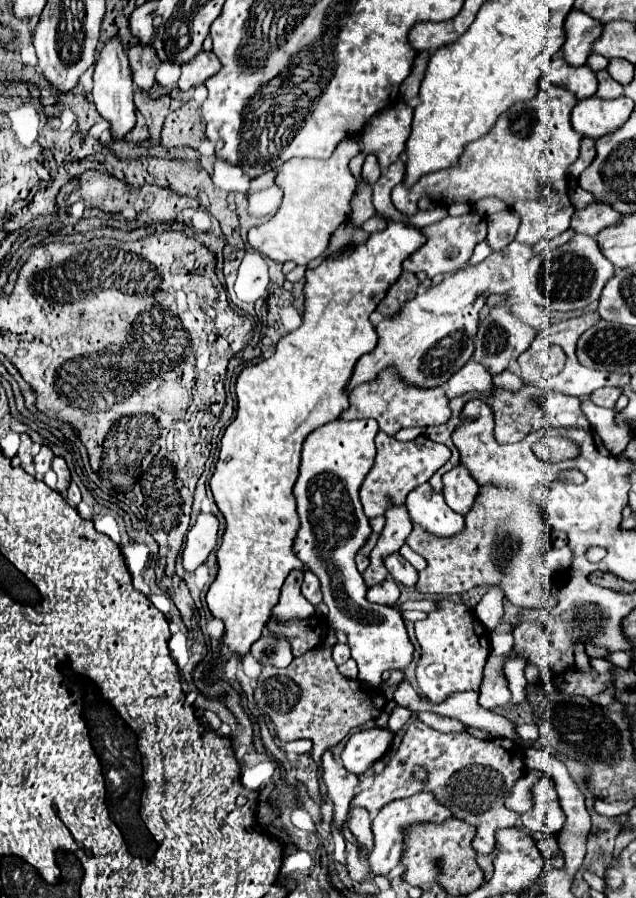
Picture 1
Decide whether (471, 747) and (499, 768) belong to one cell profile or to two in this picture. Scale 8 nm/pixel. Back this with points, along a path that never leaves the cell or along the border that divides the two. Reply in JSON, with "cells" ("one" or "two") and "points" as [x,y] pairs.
{"cells":"one","points":[[486,753]]}

